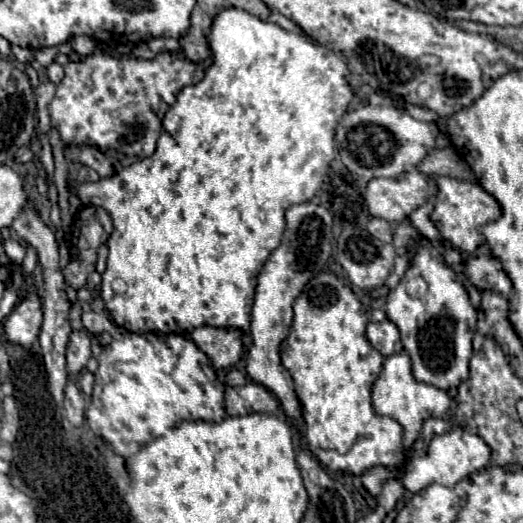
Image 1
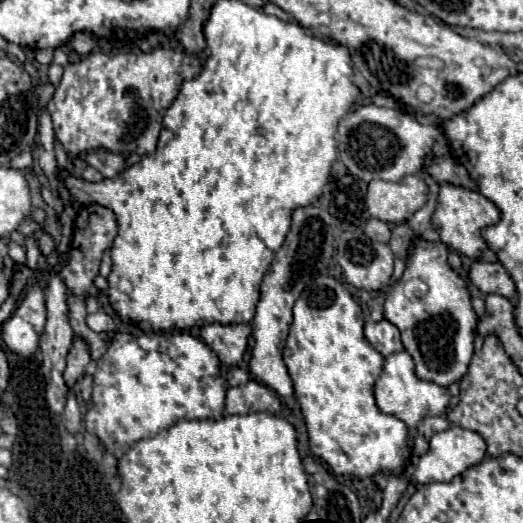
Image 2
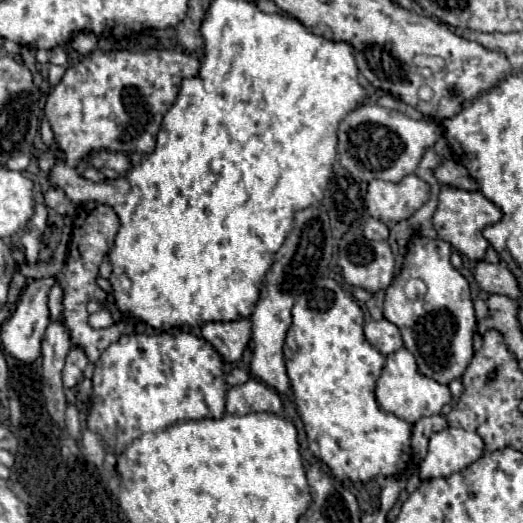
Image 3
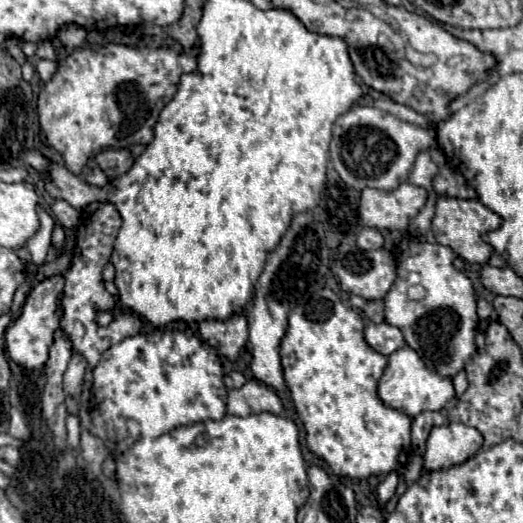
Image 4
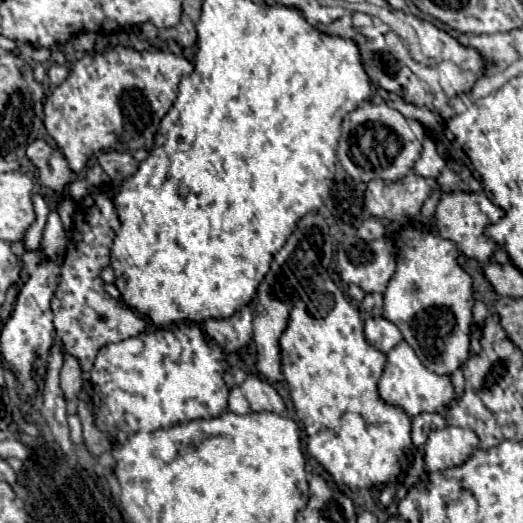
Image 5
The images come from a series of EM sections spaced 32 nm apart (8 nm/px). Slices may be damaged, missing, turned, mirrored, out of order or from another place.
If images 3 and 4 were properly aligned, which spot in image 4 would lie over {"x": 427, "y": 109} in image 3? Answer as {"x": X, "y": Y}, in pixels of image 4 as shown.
{"x": 420, "y": 111}

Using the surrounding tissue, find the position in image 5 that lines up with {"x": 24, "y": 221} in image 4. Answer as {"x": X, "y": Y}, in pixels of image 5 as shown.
{"x": 19, "y": 209}

